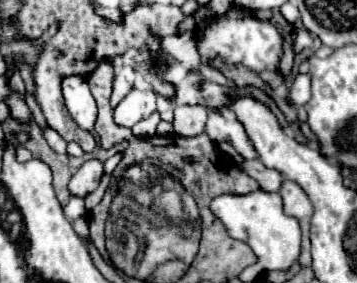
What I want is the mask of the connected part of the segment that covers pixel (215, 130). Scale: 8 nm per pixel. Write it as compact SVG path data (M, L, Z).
M209 110L207 120L207 136L213 142L229 142L245 160L251 160L257 156L255 148L249 144L249 138L243 130L243 124L237 120L233 110Z

